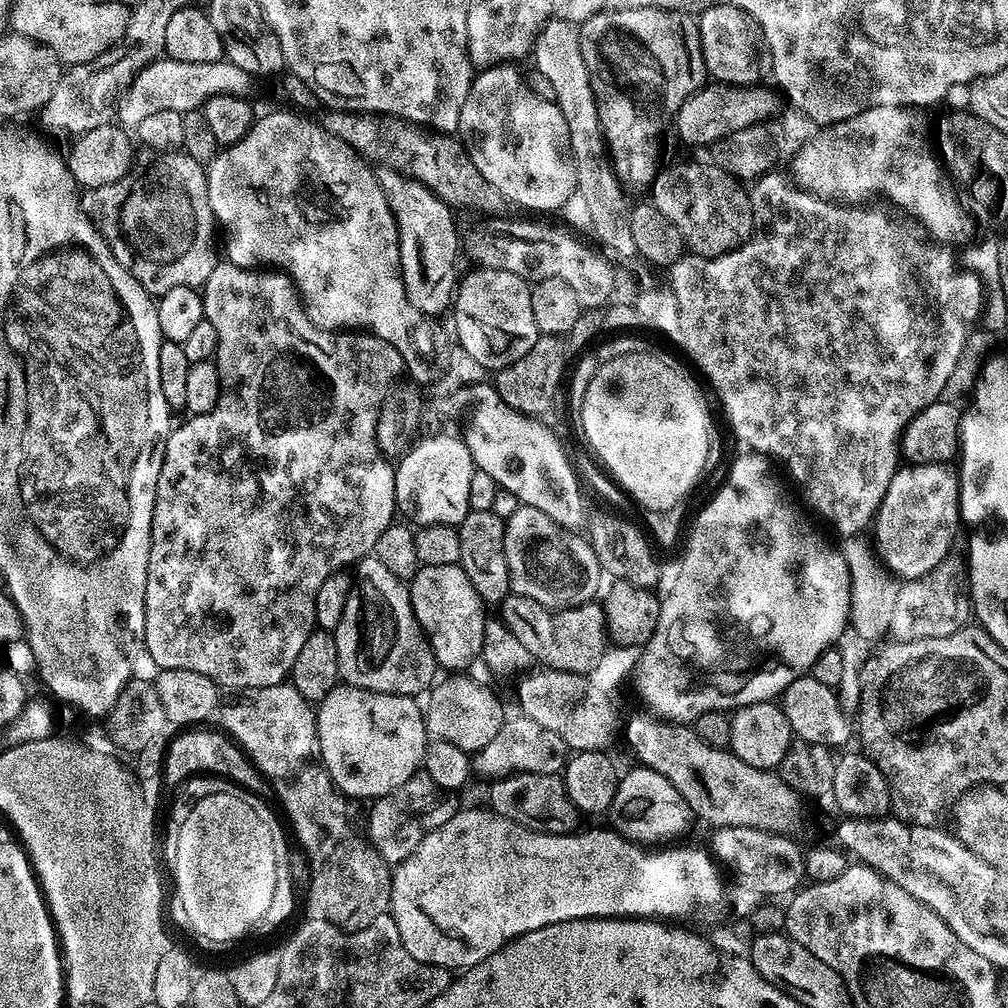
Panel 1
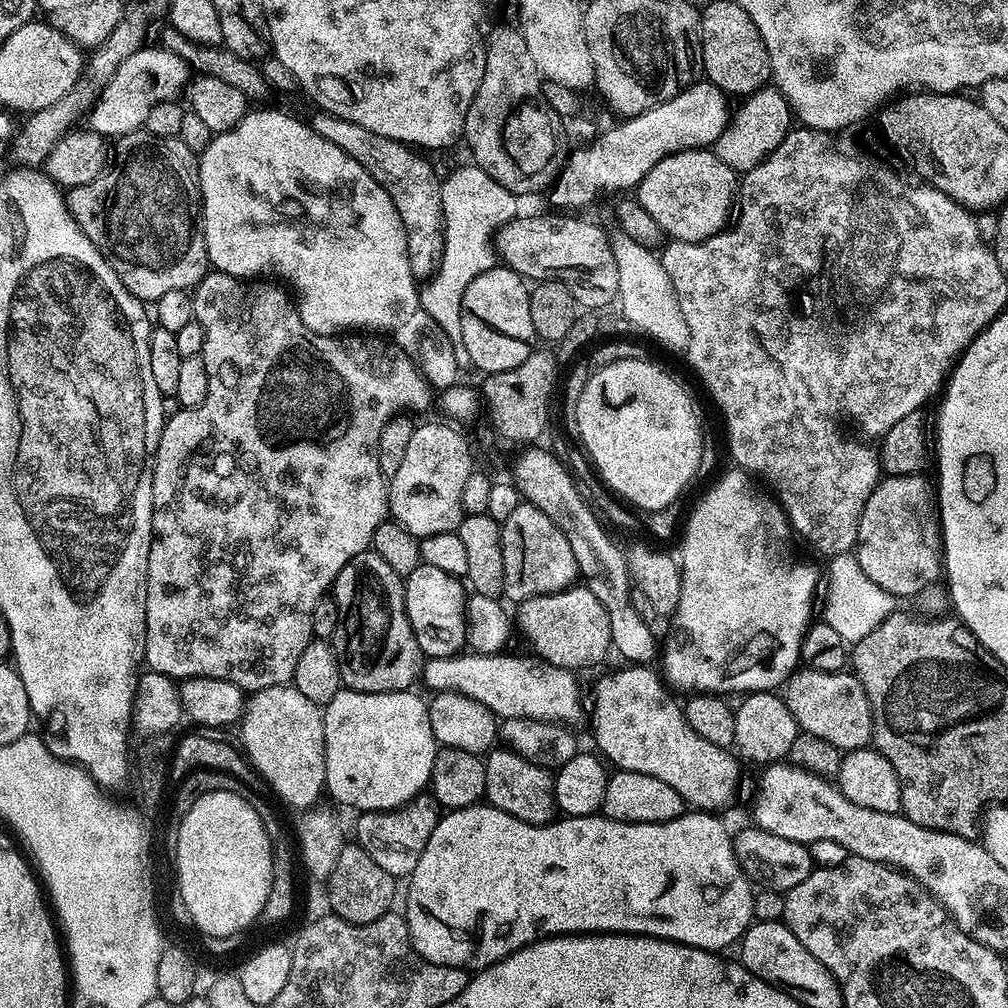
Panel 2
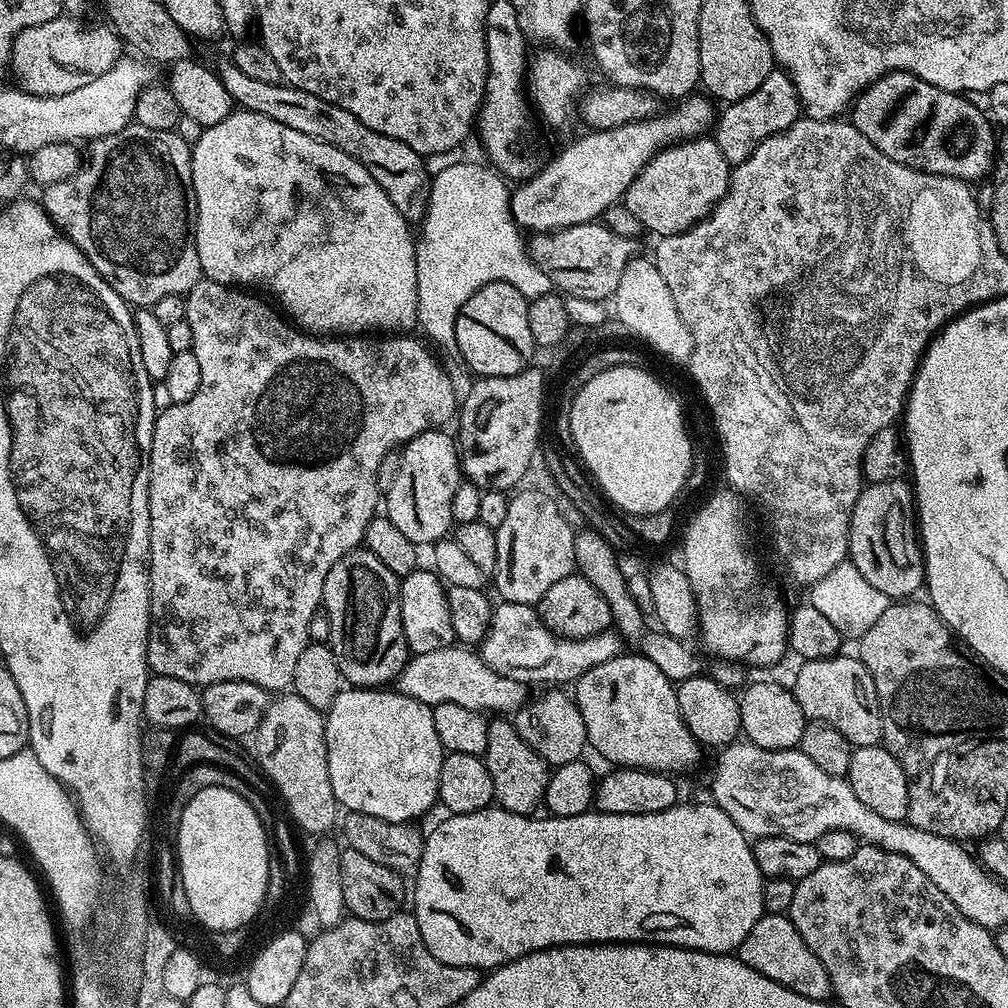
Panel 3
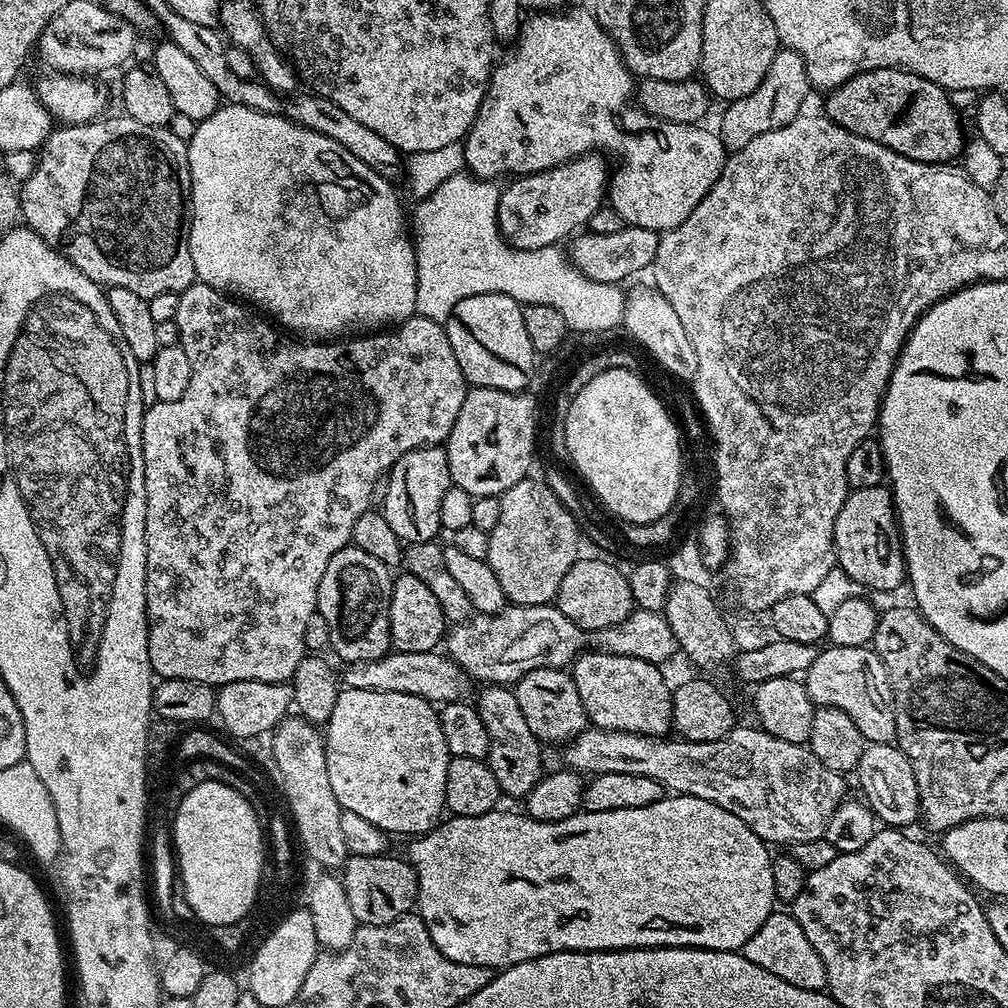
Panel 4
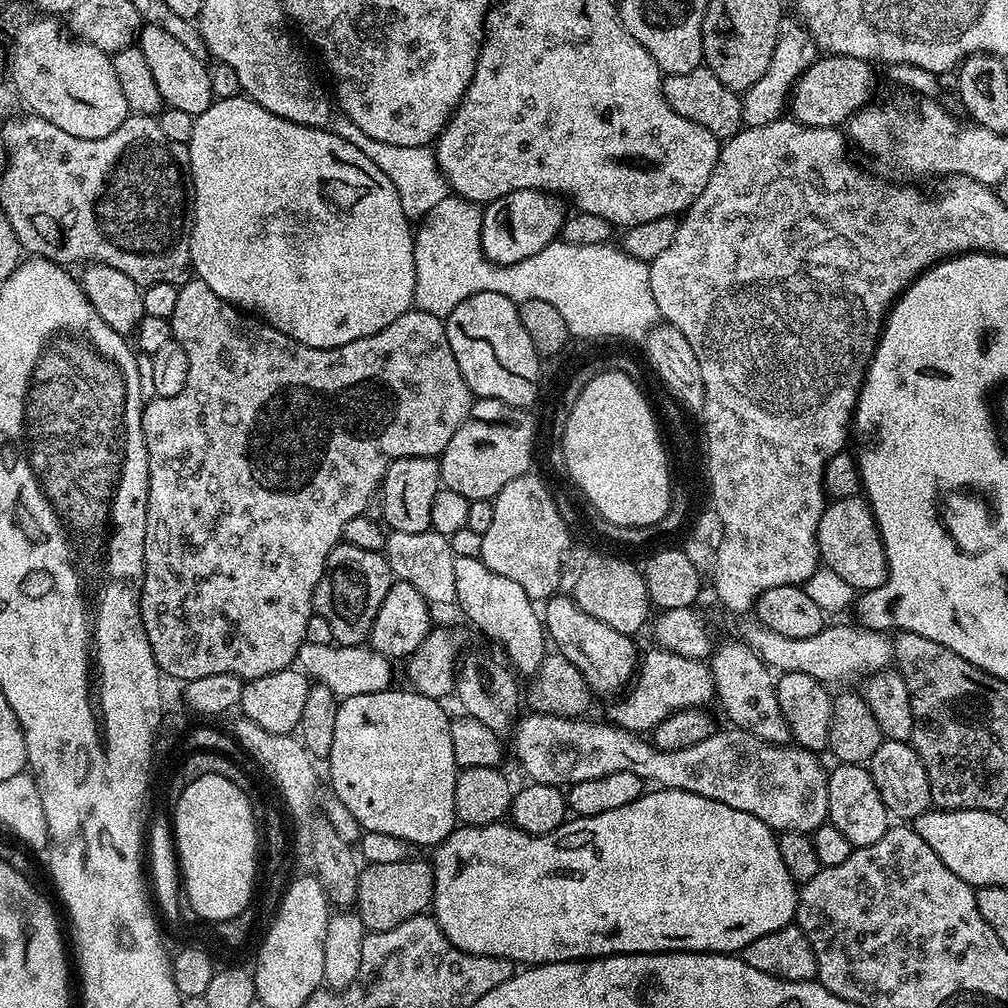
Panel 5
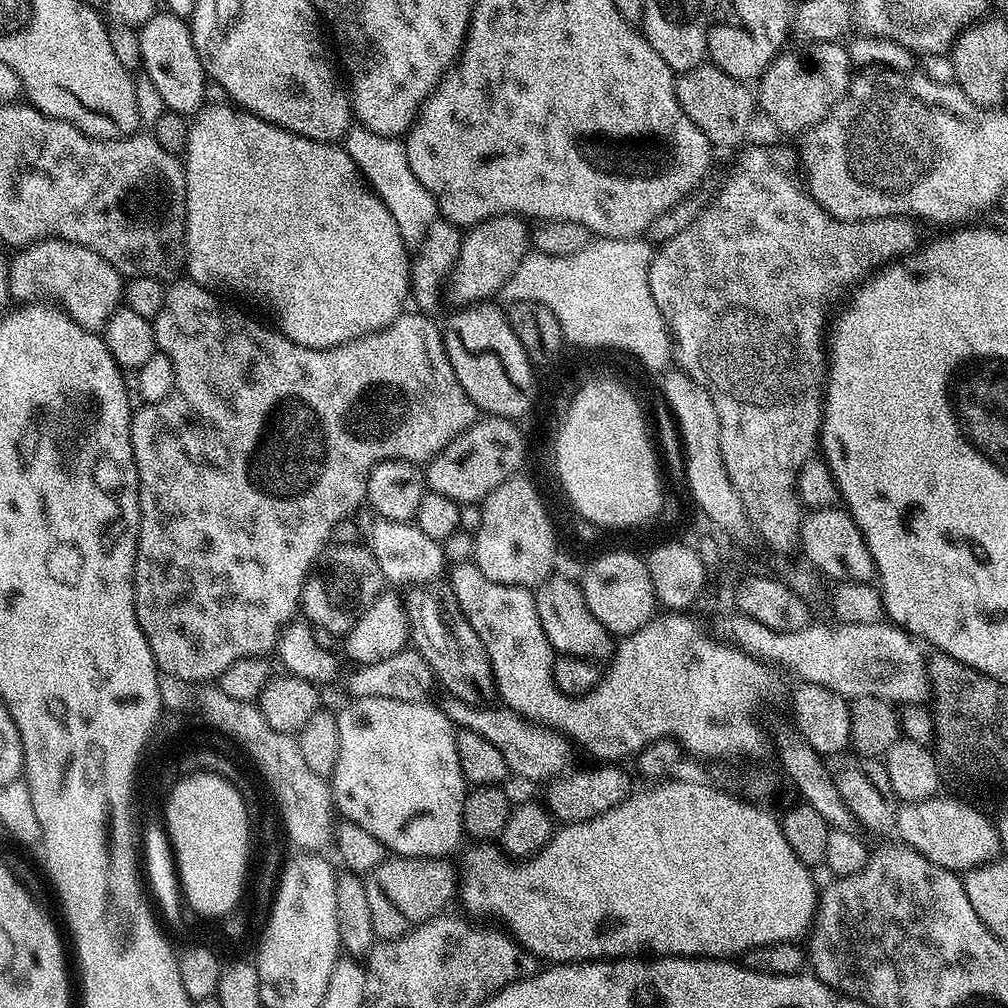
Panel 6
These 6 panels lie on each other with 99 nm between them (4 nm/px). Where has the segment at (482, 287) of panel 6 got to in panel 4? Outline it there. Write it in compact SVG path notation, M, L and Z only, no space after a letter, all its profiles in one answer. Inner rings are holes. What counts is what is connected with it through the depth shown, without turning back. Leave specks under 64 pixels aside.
M595 151L586 152L545 172L515 177L513 184L501 191L496 211L504 239L517 248L551 248L579 233L606 200L610 164L608 168L600 156Z

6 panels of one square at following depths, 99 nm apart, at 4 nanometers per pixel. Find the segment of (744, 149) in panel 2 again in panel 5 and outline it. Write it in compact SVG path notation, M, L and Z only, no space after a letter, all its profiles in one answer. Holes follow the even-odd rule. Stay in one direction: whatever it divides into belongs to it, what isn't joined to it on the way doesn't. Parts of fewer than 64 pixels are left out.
M781 19L778 42L774 46L774 54L770 58L770 66L766 66L766 74L754 82L742 93L740 102L740 119L749 128L766 126L770 122L781 119L790 104L792 87L806 69L818 58L818 49L807 28L799 19Z

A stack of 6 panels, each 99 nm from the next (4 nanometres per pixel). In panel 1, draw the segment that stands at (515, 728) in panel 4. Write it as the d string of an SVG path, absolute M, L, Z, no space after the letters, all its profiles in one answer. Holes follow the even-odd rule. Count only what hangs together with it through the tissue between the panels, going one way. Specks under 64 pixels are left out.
M518 772L515 776L493 781L489 788L492 789L488 792L487 803L491 811L518 826L529 828L531 832L545 832L554 836L567 836L577 831L578 813L570 802L563 779L559 775L539 776L529 772Z

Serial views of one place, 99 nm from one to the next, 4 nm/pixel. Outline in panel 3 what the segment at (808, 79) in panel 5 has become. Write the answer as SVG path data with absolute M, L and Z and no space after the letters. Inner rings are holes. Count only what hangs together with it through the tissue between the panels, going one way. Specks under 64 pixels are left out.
M888 72L852 101L850 122L886 158L894 158L902 166L973 182L997 163L998 136L992 133L993 121L968 100L967 95L942 90L912 72Z

